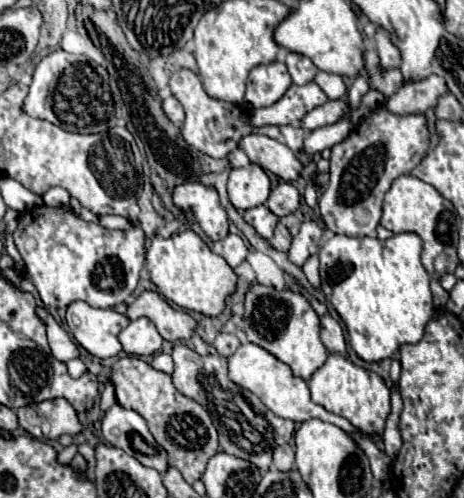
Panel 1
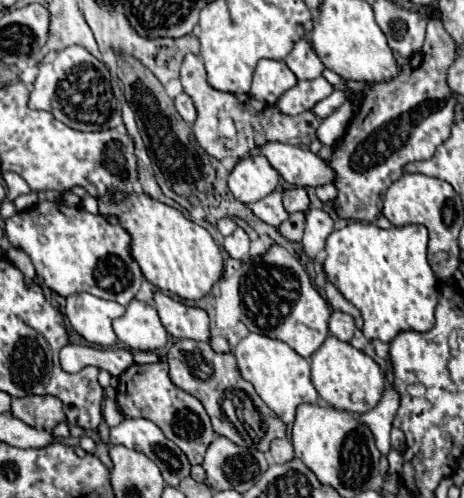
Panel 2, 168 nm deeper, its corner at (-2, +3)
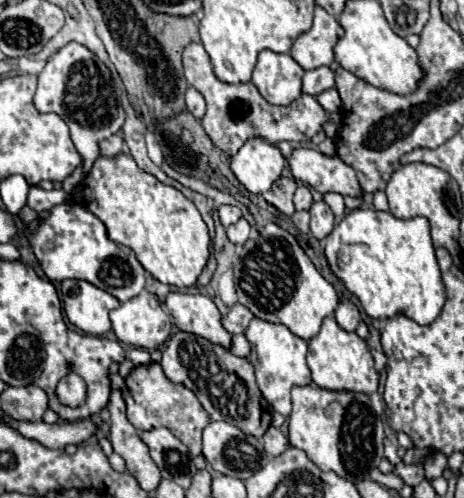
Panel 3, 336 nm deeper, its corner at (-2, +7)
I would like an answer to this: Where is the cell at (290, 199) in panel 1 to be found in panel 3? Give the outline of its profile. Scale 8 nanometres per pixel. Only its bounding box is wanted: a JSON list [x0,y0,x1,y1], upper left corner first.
[294,184,312,210]

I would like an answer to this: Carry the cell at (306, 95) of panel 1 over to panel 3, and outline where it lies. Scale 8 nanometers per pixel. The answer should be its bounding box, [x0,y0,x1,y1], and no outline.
[302,66,334,96]

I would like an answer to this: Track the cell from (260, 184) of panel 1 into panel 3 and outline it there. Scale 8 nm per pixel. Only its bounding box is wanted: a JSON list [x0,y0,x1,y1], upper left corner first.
[232,138,286,194]

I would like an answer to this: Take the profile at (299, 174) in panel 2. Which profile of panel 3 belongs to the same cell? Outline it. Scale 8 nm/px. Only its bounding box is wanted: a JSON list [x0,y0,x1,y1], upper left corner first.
[288,148,360,196]

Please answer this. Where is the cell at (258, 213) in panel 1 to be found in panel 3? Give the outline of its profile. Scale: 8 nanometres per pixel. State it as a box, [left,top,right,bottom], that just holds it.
[262,178,298,216]

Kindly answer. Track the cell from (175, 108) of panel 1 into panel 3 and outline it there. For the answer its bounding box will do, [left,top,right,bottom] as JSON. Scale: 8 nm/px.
[186,88,206,120]

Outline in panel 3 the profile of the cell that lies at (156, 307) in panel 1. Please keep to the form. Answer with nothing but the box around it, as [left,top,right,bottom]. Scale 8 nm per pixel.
[166,292,232,350]

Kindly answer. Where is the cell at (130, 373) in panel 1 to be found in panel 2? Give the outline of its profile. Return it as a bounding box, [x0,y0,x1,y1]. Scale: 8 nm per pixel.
[116,364,214,466]

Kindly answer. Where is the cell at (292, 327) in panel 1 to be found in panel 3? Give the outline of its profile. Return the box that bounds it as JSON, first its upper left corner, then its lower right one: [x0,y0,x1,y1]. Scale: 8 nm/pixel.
[234,222,338,340]

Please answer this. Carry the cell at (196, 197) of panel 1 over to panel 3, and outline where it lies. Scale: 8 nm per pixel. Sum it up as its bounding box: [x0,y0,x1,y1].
[218,206,242,228]

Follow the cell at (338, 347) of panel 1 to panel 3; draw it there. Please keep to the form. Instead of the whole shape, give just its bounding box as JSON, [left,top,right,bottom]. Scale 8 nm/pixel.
[334,302,362,332]

